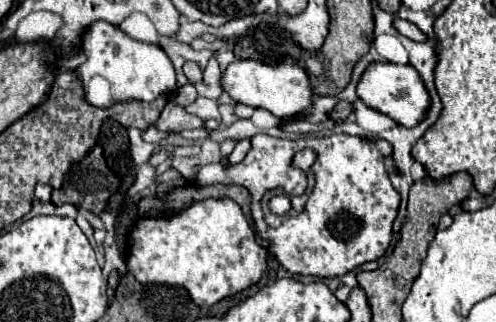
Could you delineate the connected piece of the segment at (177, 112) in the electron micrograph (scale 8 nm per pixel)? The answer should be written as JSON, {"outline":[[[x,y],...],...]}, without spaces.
{"outline":[[[173,100],[167,102],[167,106],[161,112],[159,122],[155,124],[159,130],[173,130],[173,132],[181,132],[185,128],[203,128],[203,120],[199,116],[187,114],[185,108],[181,108],[179,104],[175,104]]]}

